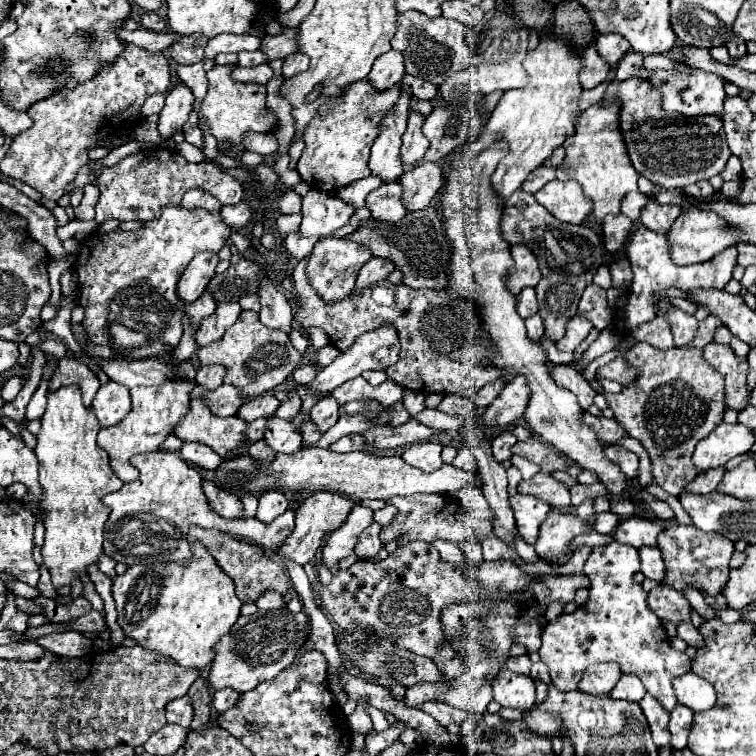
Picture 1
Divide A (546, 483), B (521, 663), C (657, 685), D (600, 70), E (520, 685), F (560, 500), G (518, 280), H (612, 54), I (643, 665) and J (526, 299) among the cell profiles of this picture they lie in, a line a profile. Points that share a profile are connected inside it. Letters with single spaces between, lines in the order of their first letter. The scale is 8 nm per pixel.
A F
B
C I
D
E
G
H
J

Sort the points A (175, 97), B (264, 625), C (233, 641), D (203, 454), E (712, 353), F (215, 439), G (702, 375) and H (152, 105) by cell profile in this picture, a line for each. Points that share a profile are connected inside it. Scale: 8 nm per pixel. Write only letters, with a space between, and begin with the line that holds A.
A
B C
D
E
F
G
H

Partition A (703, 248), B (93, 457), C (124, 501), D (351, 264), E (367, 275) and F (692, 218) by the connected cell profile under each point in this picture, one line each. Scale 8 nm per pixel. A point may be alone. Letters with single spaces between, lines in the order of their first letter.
A F
B
C
D
E

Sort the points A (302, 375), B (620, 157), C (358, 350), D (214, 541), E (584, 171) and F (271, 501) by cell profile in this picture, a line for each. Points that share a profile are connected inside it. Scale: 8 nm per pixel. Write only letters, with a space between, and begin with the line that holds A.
A
B E
C
D
F

